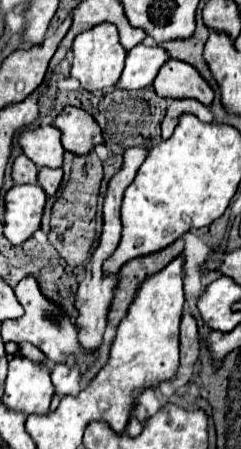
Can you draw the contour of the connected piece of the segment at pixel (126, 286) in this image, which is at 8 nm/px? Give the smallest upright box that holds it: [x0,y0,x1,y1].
[109,238,185,326]

